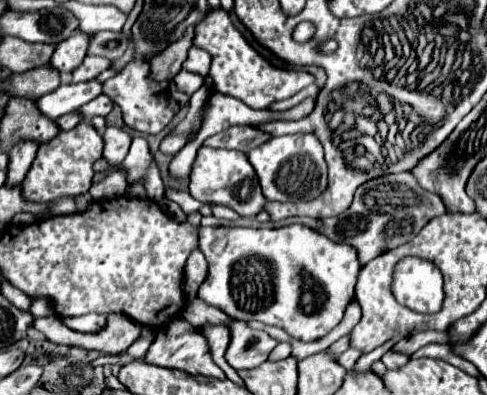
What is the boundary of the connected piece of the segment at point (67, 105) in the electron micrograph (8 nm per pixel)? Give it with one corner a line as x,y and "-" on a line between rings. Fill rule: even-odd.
97,79
85,81
85,83
71,83
71,85
61,85
51,93
45,93
39,99
39,109
43,115
49,119
57,119
65,113
77,111
91,99
103,93
103,83

